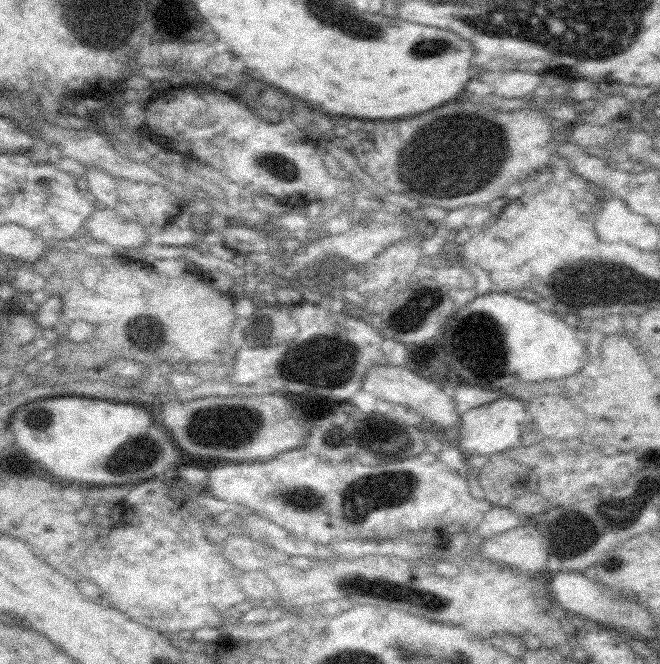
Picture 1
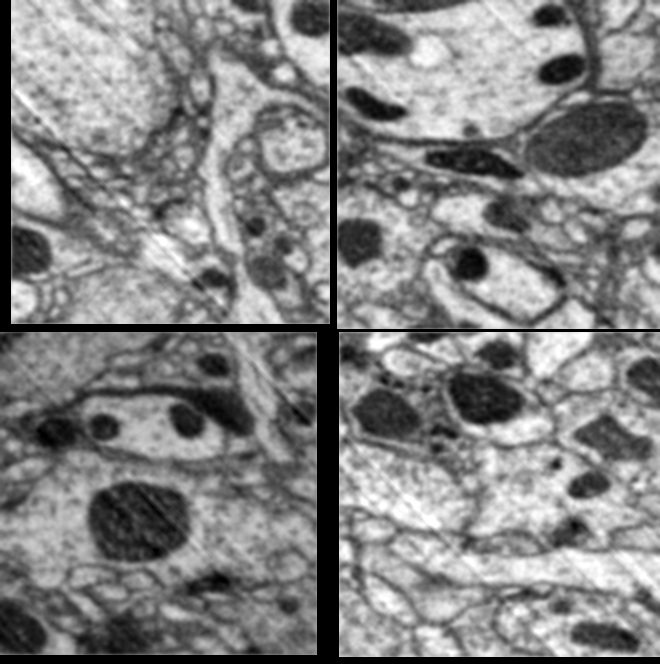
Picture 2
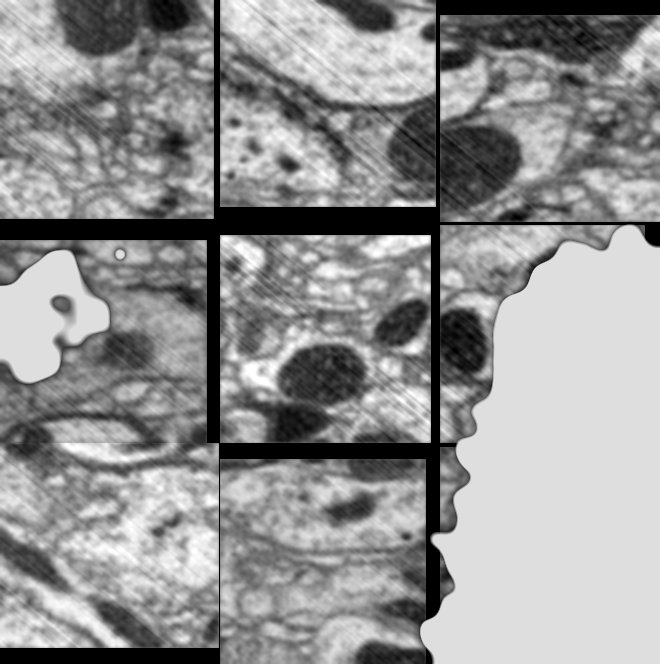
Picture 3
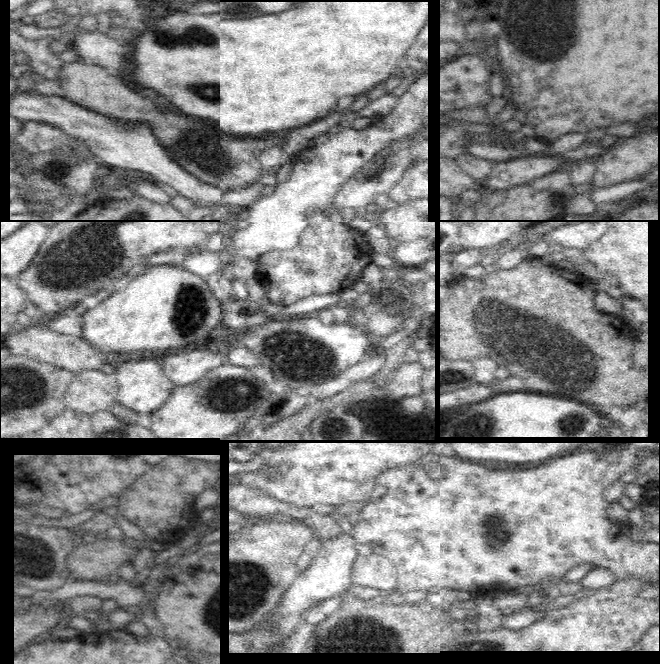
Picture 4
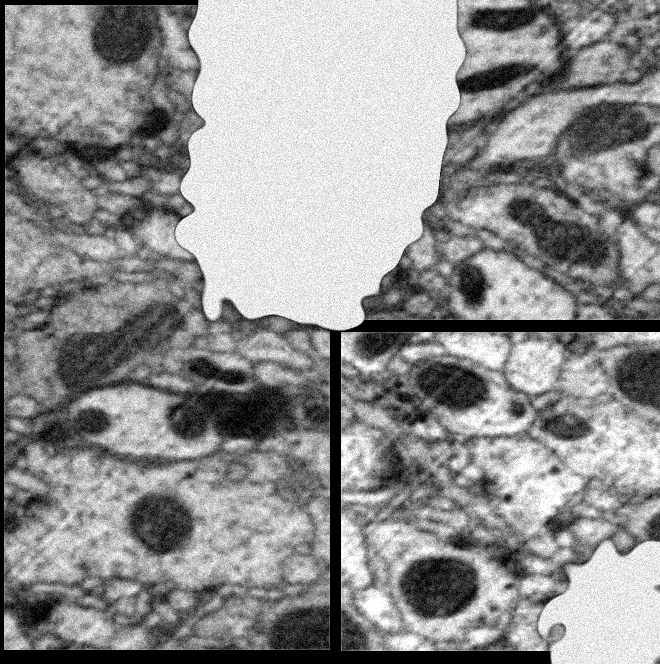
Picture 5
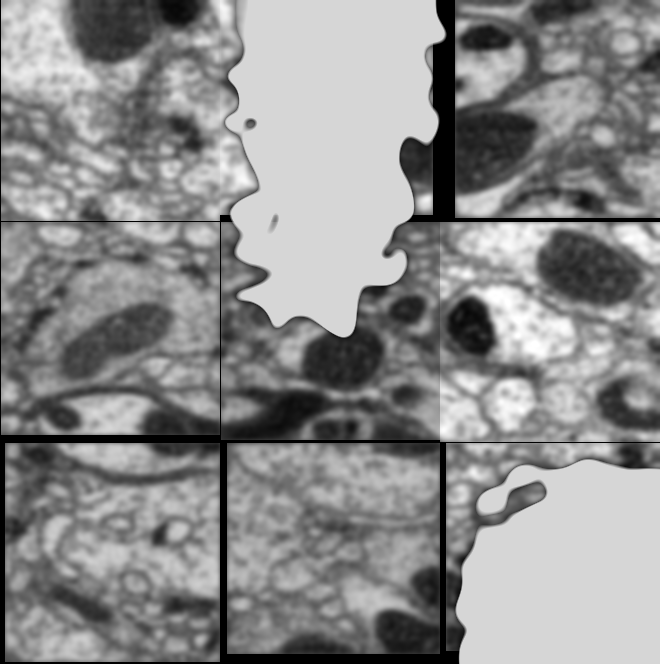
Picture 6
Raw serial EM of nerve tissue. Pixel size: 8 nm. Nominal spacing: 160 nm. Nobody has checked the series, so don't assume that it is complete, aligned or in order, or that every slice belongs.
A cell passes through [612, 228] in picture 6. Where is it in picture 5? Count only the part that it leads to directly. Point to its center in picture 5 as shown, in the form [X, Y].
[642, 263]

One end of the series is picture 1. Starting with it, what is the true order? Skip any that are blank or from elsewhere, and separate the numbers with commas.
1, 3, 6, 4, 5, 2

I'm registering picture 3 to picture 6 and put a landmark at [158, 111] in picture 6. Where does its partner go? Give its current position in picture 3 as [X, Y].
[151, 110]

